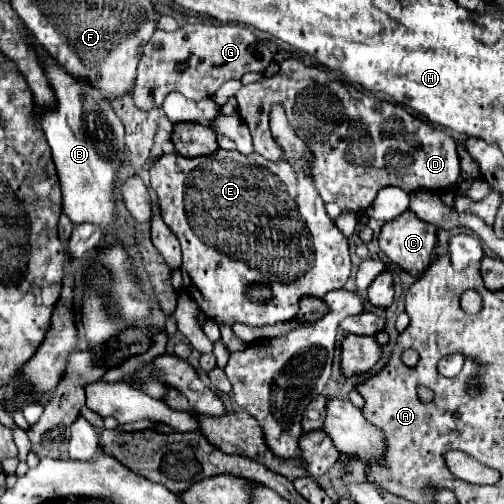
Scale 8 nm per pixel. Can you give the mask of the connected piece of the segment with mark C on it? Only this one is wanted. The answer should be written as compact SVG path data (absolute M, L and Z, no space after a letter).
M406 211L406 215L400 215L400 219L382 225L378 243L390 263L408 275L418 277L434 257L436 227L416 219L412 211Z

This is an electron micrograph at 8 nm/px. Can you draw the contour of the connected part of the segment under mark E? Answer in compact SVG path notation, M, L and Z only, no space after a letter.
M282 107L272 109L270 127L286 153L286 159L280 163L266 161L258 155L246 157L238 151L220 149L208 157L162 155L150 167L150 187L160 199L162 219L182 247L182 283L184 287L194 287L192 295L200 311L216 323L262 327L292 321L298 313L300 297L324 297L328 291L342 289L350 277L348 239L328 217L324 201L316 195L312 181L302 171L302 165L312 157L306 143L290 129Z

